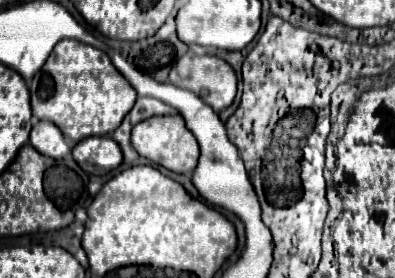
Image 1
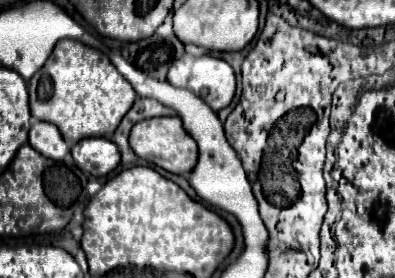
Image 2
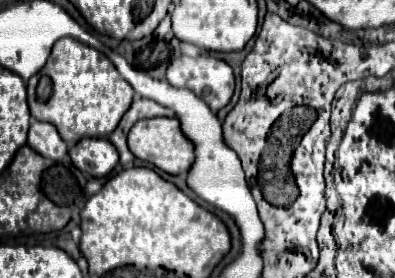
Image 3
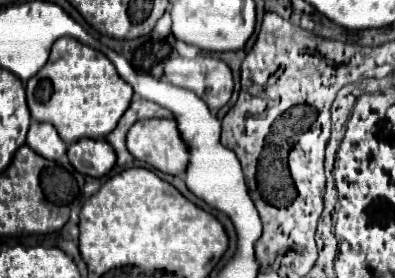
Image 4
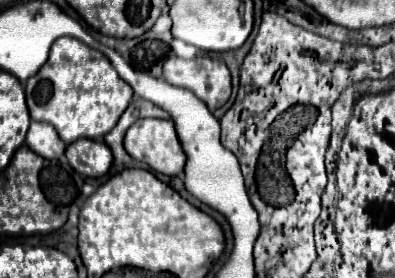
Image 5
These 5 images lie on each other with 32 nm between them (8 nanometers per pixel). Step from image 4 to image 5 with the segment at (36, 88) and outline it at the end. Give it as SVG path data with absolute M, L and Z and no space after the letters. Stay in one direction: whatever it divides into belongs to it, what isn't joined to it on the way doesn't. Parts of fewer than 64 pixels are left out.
M58 38L52 44L48 62L26 82L30 118L52 124L64 144L72 144L80 138L102 140L110 128L116 126L116 120L124 108L128 108L130 100L132 88L118 76L110 60L76 38Z

